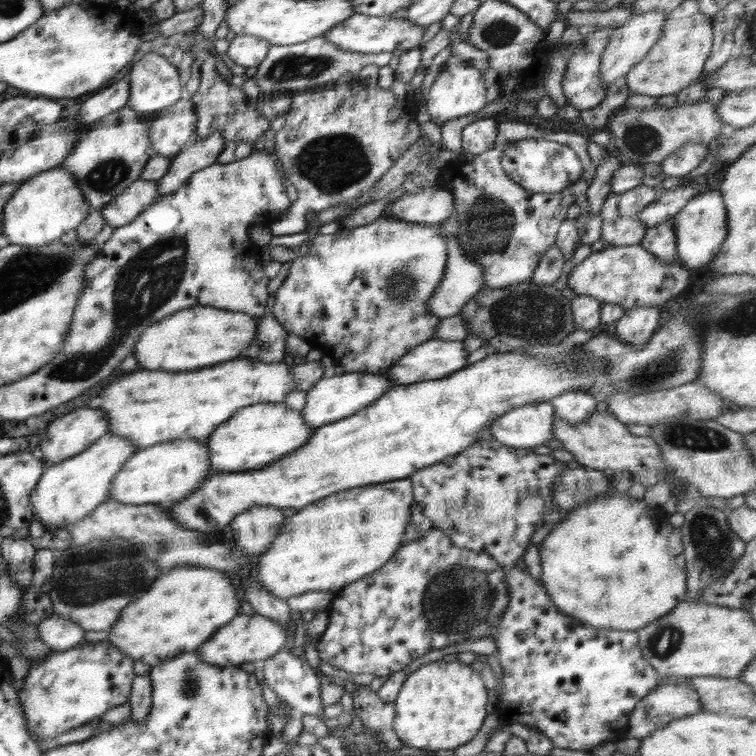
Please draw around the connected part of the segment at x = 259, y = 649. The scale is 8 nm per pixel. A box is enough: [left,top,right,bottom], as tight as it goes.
[196,613,286,667]

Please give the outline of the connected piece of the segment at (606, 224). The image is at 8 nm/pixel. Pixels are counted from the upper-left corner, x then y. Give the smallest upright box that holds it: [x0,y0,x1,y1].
[601,217,647,246]

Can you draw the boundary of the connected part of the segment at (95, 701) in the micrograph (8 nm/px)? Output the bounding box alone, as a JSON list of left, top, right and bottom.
[18,640,136,742]

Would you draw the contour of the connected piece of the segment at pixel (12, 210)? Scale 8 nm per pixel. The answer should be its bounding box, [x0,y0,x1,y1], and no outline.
[2,167,88,247]

